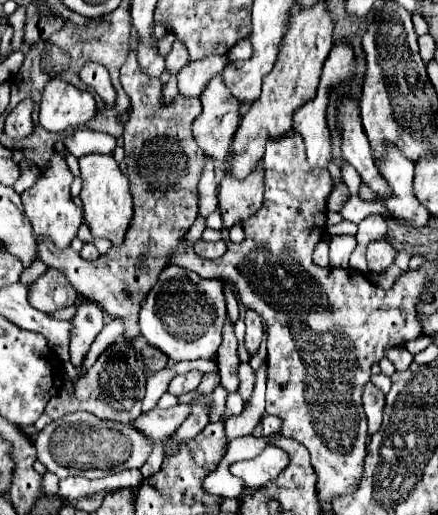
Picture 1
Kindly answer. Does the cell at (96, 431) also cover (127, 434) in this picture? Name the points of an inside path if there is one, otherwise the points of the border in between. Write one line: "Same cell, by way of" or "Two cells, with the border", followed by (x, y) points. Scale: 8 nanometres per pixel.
Same cell, by way of (120, 439)

